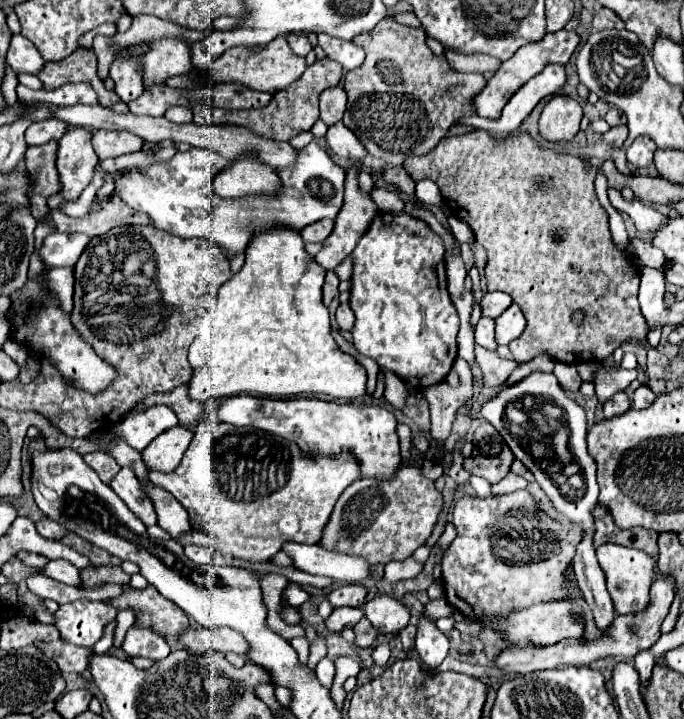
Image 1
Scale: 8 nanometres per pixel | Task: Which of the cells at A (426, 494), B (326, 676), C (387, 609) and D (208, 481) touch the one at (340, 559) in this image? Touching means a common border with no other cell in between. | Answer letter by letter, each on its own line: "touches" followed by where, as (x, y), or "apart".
A: touches (345, 553)
B: apart
C: apart
D: touches (298, 543)

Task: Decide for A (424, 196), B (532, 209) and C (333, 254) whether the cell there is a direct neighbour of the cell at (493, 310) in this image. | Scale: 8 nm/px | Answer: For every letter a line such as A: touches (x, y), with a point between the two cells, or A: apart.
A: apart
B: touches (503, 292)
C: apart

